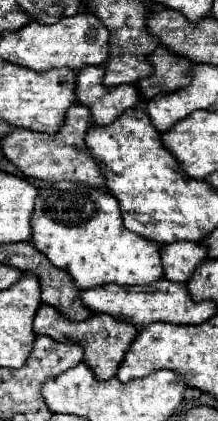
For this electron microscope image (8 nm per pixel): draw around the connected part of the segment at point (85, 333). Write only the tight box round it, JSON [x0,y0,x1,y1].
[34,305,138,381]

